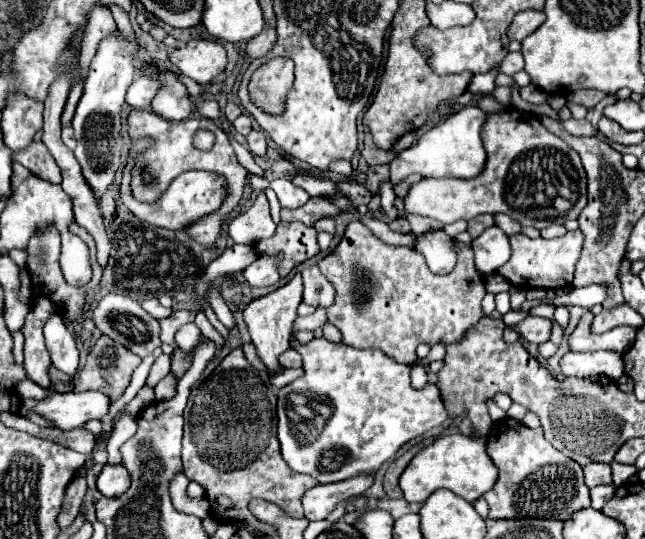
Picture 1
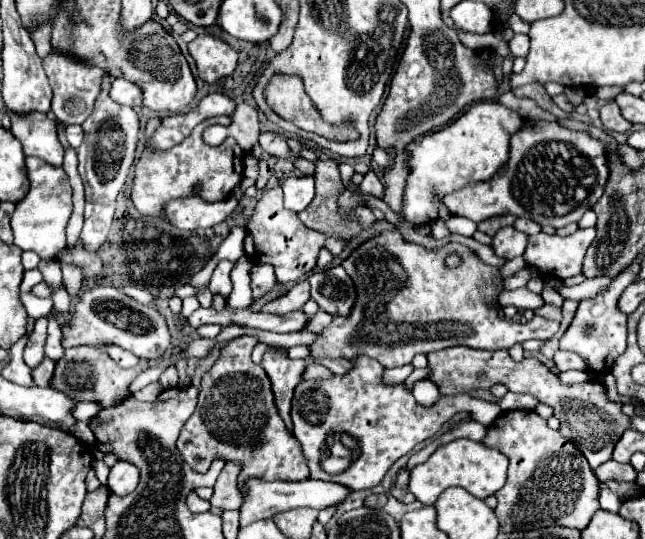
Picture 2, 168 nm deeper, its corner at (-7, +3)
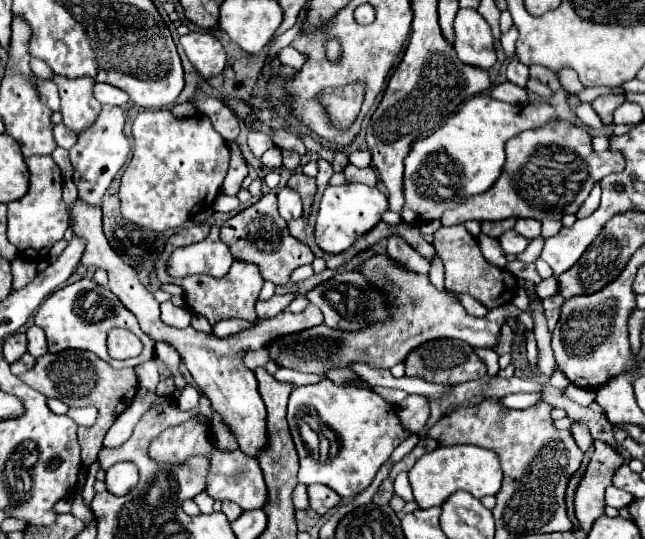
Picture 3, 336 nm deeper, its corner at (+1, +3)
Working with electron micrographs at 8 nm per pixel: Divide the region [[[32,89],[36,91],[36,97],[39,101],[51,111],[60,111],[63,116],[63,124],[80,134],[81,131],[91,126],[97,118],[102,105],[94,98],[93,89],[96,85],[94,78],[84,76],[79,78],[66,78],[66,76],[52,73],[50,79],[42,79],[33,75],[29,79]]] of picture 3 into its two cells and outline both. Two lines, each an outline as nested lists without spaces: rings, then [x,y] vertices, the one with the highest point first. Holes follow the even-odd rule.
[[[52,73],[50,80],[58,88],[62,123],[79,135],[95,122],[102,108],[93,94],[95,79],[88,76],[71,79]]]
[[[33,75],[29,79],[32,89],[36,91],[39,101],[51,111],[60,111],[58,88],[50,79],[42,79]]]

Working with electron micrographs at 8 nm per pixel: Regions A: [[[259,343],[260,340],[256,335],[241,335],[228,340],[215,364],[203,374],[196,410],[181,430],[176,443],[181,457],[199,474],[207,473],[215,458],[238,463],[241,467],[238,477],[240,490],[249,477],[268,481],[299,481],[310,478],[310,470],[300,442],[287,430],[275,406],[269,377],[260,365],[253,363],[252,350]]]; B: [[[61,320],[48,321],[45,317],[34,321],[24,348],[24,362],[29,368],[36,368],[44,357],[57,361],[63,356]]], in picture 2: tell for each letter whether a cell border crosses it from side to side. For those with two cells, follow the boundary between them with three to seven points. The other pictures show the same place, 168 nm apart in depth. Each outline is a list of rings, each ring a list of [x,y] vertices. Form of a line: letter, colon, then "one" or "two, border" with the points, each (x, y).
A: one
B: two, border (48, 321), (43, 347), (44, 356)

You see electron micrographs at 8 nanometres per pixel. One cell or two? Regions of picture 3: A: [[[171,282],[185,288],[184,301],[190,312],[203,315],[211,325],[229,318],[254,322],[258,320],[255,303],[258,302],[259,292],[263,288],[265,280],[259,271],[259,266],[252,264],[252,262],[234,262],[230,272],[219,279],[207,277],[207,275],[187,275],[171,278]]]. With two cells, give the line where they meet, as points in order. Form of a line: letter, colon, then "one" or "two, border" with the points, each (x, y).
A: one

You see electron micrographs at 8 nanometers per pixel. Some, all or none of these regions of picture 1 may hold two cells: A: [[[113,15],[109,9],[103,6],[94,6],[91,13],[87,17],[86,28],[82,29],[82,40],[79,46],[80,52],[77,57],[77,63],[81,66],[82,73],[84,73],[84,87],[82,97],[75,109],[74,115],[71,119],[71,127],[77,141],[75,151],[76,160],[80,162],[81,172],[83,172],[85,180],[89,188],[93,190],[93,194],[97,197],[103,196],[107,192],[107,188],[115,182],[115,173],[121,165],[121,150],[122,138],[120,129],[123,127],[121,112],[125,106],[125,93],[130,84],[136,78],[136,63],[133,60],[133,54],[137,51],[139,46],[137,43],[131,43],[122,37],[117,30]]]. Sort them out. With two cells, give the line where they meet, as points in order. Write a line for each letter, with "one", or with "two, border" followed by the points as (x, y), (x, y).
A: two, border (117, 30), (97, 46), (85, 74)

